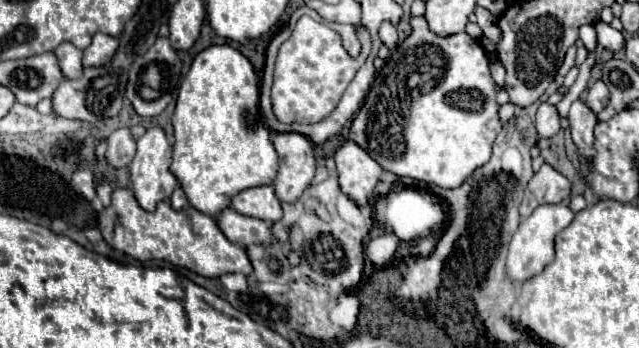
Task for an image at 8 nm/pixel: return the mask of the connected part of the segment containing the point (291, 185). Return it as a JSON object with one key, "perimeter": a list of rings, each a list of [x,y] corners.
{"perimeter":[[[272,132],[272,144],[280,156],[280,168],[274,180],[276,196],[282,202],[296,202],[316,172],[314,144],[296,132]]]}

